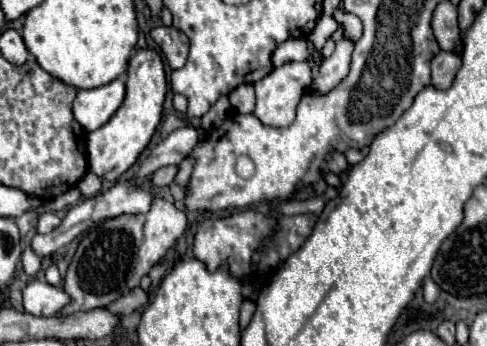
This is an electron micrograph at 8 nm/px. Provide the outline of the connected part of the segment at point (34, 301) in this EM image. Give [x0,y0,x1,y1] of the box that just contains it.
[24,280,70,316]

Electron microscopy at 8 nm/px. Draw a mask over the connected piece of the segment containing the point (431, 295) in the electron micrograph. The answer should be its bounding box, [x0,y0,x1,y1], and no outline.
[422,276,438,304]

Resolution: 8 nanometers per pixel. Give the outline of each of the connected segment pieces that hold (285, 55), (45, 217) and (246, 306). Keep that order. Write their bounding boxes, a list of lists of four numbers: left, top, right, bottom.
[[272,38,310,68],[38,212,60,234],[240,300,256,330]]

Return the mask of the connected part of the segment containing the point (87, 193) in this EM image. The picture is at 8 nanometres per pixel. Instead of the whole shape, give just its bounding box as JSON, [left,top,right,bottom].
[78,172,102,198]

